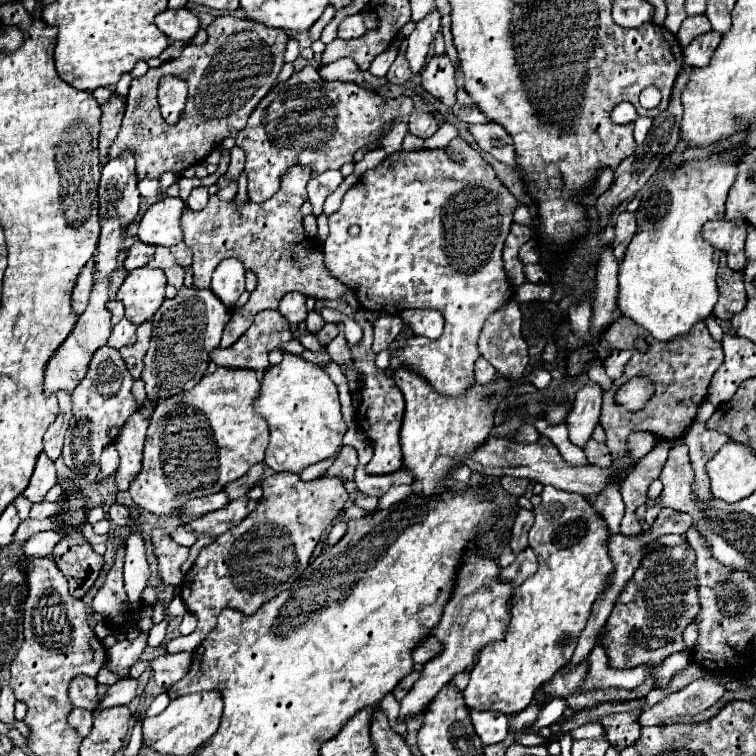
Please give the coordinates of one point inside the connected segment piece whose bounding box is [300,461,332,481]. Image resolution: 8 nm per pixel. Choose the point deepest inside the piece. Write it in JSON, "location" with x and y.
{"location":[313,471]}

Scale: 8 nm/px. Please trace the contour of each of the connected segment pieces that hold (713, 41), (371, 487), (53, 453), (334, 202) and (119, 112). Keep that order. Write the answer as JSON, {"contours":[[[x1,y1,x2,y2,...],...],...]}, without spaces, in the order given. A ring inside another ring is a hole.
{"contours":[[[708,31,700,37,696,37,692,41,692,45,688,45,688,49,684,49,684,63,690,67,706,67,710,63,712,53,716,51,718,43,720,43,720,33,716,31]],[[362,467,356,469,356,485,358,485,360,493,364,493,364,495,382,497,390,487,410,485,412,481,414,481,414,477,406,469,388,473,388,475,368,475]],[[58,393,58,403,60,403,60,415,56,417,56,421,50,425,50,429,44,435,44,453,52,461,56,461,62,455,64,433,66,433,66,429,70,425,70,417,72,417,70,395,68,393]],[[350,175,350,177,346,177,344,179,344,183,326,199,326,203,324,203,324,213,334,213,338,207,340,207,340,203,342,203,342,197,344,197,344,193,354,185,358,181,358,177,356,175]],[[112,95,112,99,106,105,102,105,102,131,100,131,100,147,98,147,102,165,108,161,110,145,118,137,124,109,126,109,126,103,118,95]]]}

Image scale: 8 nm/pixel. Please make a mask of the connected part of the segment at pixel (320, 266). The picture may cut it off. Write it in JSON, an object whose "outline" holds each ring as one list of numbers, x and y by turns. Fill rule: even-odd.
{"outline":[[302,165,290,167,280,177,280,189,264,203,254,203,248,199,242,207,236,207,234,201,222,201,216,195,212,195,202,211,184,209,184,243,194,253,192,273,196,289,208,289,212,271,222,259,228,257,242,261,244,267,252,267,252,273,258,279,248,303,232,313,224,329,220,347,234,345,252,325,256,313,266,309,278,309,280,299,290,291,300,291,302,295,314,299,342,299,354,309,360,307,354,291,348,289,344,283,332,279,332,275,324,269,322,247,314,243,314,239,304,235,300,207,308,199,306,183,310,181,310,173,312,169]]}

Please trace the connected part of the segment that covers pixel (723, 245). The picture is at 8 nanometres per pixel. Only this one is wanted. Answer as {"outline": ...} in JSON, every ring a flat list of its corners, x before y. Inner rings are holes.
{"outline":[[710,221,702,229,704,239,708,239,714,247,728,255,728,267,734,271,742,271,746,257,744,257,744,243,748,235,746,221]]}

